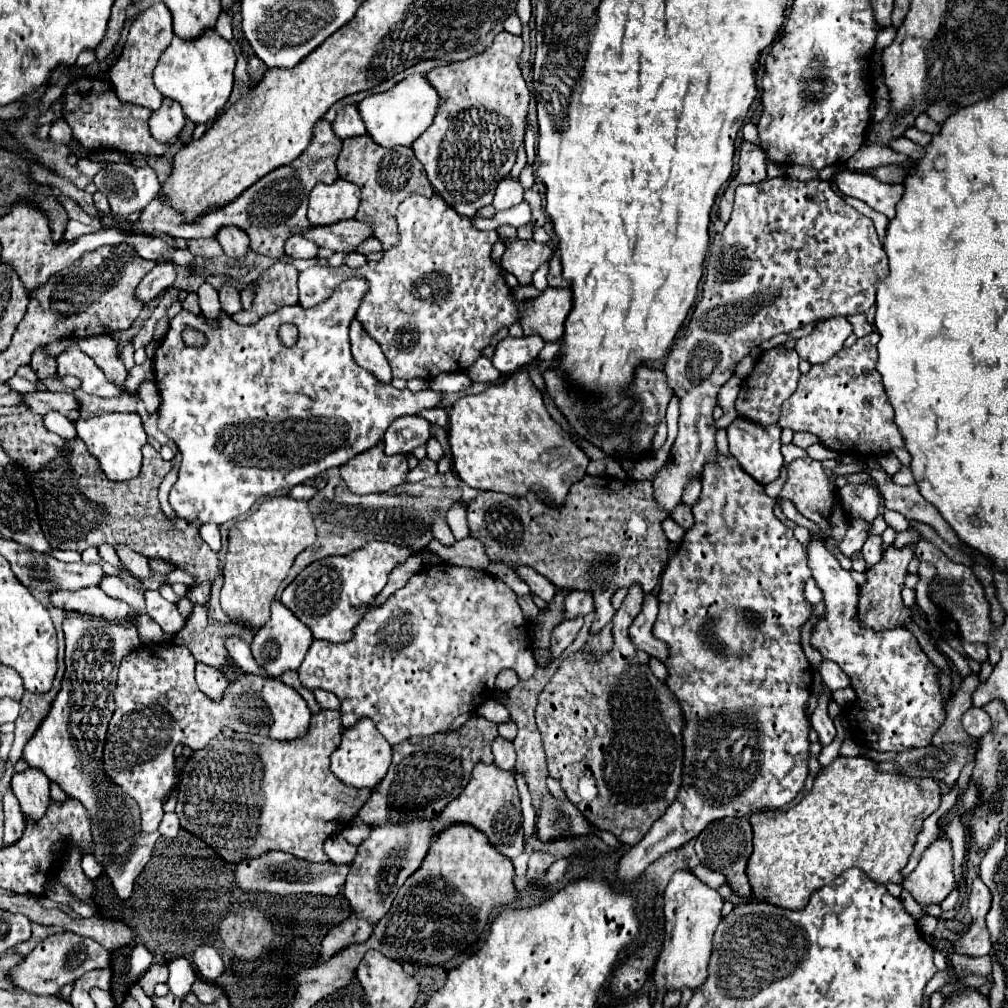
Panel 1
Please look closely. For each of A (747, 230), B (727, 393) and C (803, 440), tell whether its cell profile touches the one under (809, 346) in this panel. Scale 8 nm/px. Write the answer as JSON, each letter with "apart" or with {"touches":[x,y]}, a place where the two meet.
{"A":{"touches":[832,317]},"B":"apart","C":"apart"}

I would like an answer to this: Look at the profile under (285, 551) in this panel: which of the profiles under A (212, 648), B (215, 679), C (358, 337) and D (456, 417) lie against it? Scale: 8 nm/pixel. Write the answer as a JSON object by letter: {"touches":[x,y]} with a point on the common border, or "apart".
{"A":{"touches":[244,626]},"B":"apart","C":"apart","D":"apart"}

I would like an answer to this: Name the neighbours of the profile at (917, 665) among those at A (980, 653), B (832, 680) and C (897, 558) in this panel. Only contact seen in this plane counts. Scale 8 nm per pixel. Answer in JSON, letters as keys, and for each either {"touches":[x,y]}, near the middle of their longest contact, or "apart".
{"A":"apart","B":{"touches":[840,669]},"C":{"touches":[871,627]}}

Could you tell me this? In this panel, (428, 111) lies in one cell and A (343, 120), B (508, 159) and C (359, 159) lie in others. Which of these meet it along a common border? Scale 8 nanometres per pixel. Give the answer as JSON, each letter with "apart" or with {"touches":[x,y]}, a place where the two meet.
{"A":{"touches":[362,118]},"B":{"touches":[436,112]},"C":{"touches":[384,146]}}

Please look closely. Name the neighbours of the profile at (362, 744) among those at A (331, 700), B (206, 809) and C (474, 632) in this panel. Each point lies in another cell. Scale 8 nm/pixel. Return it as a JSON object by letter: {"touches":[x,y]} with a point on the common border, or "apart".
{"A":"apart","B":{"touches":[337,775]},"C":{"touches":[374,725]}}

